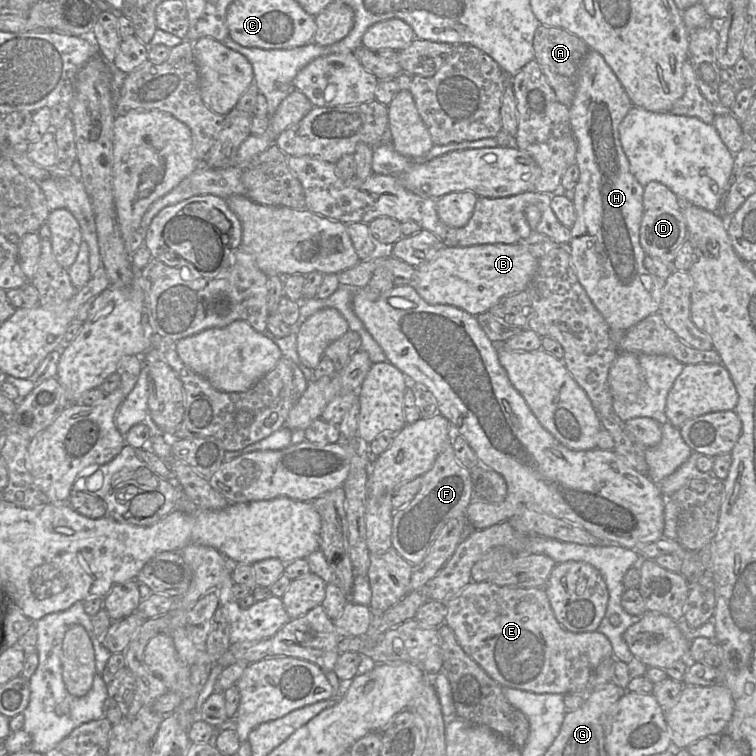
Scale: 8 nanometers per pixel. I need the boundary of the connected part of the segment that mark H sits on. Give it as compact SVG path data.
M590 49L580 65L575 96L569 107L570 125L577 142L575 163L580 176L574 188L576 220L570 228L571 239L567 248L579 283L611 331L627 331L647 316L658 313L665 284L665 280L647 270L643 263L646 253L640 244L639 231L644 187L631 173L619 138L618 127L632 106L603 56Z

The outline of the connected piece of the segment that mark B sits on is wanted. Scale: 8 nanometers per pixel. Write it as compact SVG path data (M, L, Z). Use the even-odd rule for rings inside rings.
M518 242L444 246L431 260L416 267L409 285L429 304L452 305L477 316L501 298L526 290L537 266L538 259Z

